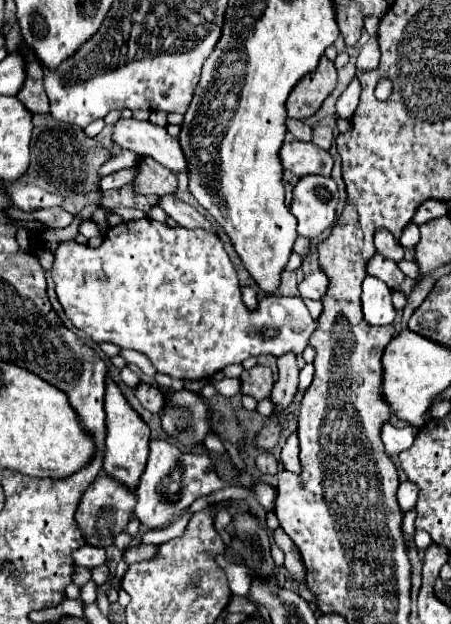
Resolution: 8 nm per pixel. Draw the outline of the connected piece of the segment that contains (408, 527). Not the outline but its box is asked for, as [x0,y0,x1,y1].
[402,509,416,545]

